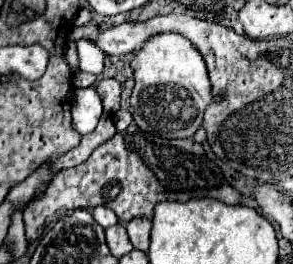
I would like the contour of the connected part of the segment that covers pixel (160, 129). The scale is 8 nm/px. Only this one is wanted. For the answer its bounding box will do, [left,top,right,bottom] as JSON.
[131,33,223,139]

